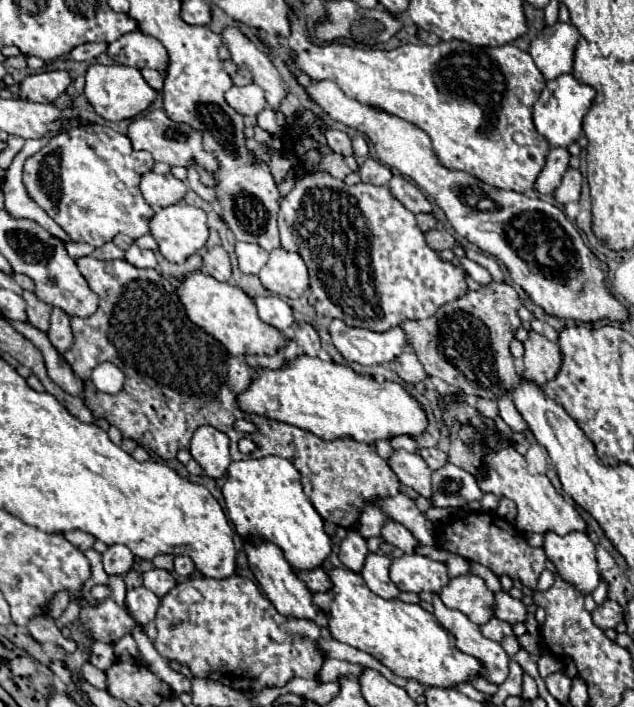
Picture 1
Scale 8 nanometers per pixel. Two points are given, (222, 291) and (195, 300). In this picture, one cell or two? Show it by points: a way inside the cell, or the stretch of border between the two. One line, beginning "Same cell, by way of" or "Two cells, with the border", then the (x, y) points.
Same cell, by way of (203, 292)

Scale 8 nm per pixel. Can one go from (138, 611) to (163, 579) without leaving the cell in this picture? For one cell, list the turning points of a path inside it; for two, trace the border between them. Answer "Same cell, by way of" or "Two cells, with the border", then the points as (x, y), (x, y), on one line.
Two cells, with the border (143, 585), (146, 588), (148, 588), (148, 590), (151, 590), (154, 594), (156, 594), (158, 598), (161, 599)

